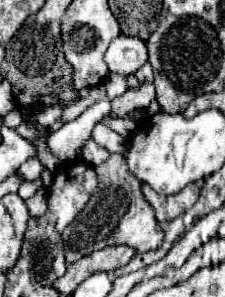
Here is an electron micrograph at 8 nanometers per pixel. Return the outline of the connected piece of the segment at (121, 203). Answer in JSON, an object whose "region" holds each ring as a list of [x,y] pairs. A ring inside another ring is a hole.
{"region":[[[113,153],[105,163],[95,167],[97,171],[97,193],[85,205],[73,223],[63,231],[65,257],[67,263],[79,261],[81,257],[109,247],[109,245],[129,245],[135,251],[155,251],[163,243],[163,229],[155,219],[153,207],[145,201],[141,193],[141,181],[129,173],[125,157]]]}

